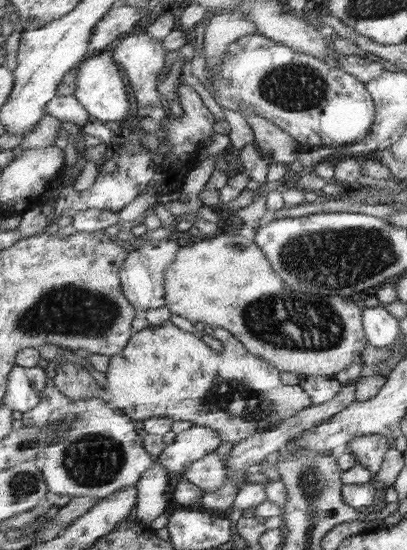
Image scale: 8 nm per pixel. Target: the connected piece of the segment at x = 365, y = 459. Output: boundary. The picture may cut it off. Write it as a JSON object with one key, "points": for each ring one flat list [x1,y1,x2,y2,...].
{"points":[[370,434,352,438,346,450,353,453,359,463,376,475,381,470,387,451,391,447,390,440,385,435]]}

